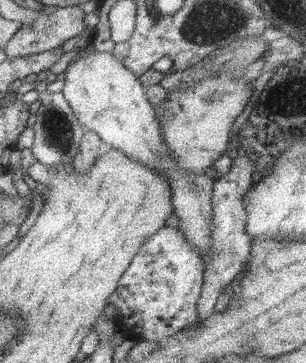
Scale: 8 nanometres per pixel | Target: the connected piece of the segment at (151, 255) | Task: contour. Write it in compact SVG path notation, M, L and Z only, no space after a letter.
M164 226L156 235L152 235L148 241L142 244L139 252L134 256L128 269L122 274L118 287L110 297L109 303L116 308L116 324L128 337L139 338L148 341L162 341L170 336L175 336L184 330L190 323L197 323L198 301L203 288L203 273L206 263L199 254L199 249L184 240L174 227Z

